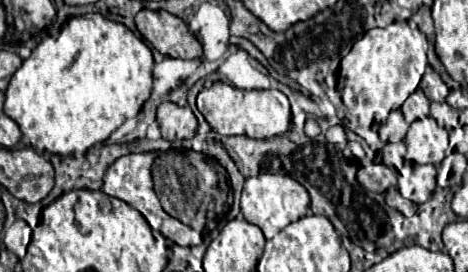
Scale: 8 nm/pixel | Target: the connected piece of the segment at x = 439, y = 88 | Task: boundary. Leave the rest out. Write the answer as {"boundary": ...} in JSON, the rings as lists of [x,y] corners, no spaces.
{"boundary":[[[431,66],[427,67],[419,88],[427,95],[429,101],[445,101],[447,93],[449,93],[447,85],[443,83],[443,79],[433,71]]]}

